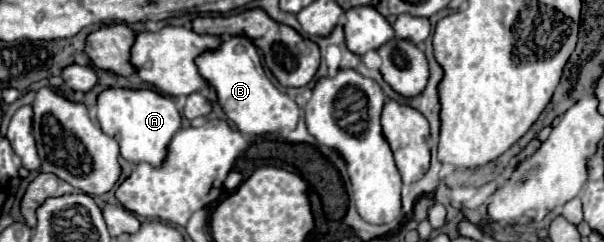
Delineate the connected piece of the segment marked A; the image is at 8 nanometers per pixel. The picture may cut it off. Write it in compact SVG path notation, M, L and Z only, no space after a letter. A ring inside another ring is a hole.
M106 89L98 95L98 121L106 135L120 143L120 155L130 163L148 163L160 167L168 155L168 145L182 127L180 111L168 95L150 89Z

